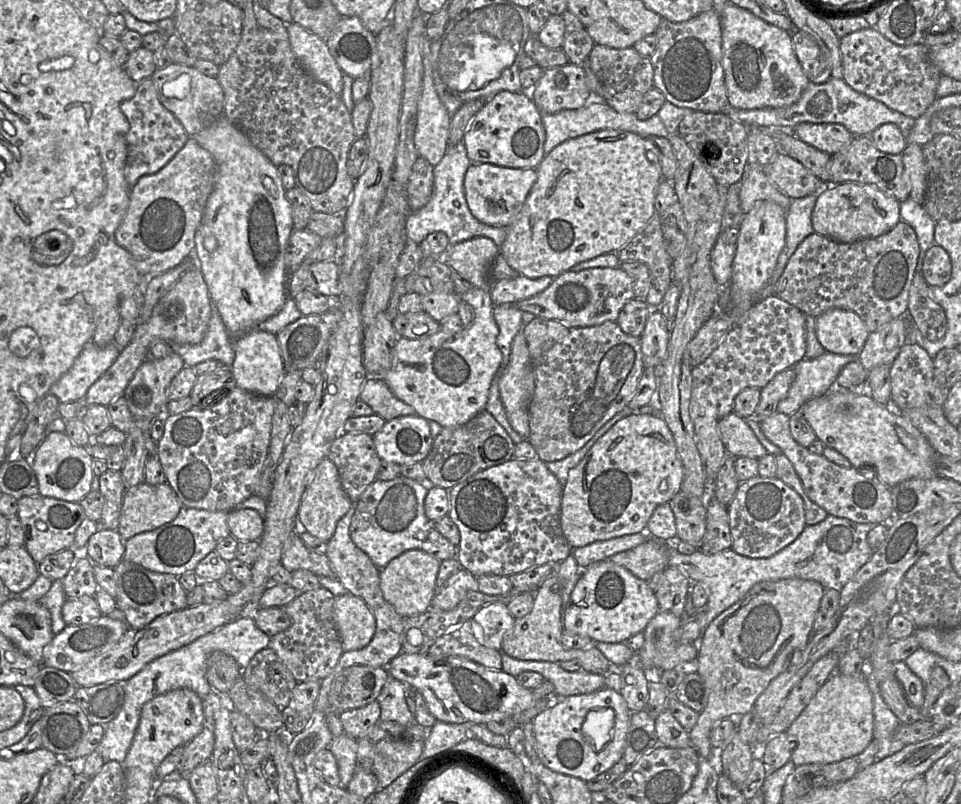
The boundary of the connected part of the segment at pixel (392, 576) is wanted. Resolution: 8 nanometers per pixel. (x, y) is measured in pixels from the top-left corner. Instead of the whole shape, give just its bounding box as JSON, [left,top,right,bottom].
[380,550,441,618]

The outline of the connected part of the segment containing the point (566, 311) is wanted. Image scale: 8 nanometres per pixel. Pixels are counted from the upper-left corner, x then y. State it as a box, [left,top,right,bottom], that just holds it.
[517,266,635,327]

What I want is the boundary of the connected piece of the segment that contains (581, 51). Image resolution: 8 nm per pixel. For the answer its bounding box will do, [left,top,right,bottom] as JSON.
[561,10,595,65]

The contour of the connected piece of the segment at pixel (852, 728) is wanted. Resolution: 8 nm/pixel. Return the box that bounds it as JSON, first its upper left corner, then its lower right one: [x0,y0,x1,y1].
[786,672,873,766]

